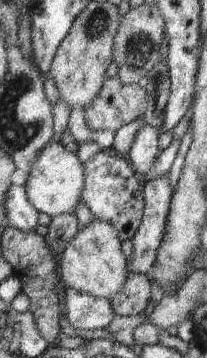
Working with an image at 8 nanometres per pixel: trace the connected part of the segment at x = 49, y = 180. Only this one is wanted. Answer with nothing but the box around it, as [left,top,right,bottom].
[26,141,84,218]

